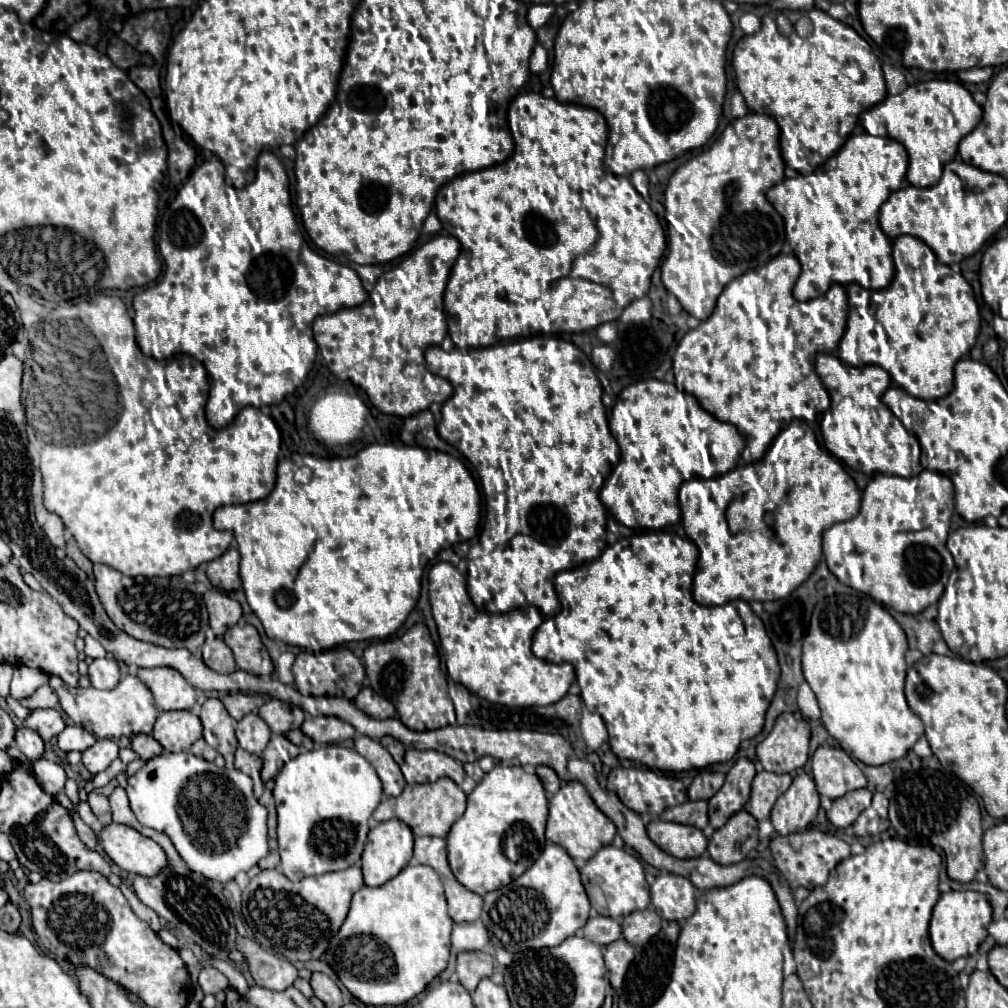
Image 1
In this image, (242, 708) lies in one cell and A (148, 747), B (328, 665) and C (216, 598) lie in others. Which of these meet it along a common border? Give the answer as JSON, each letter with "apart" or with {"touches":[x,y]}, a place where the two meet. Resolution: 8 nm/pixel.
{"A":"apart","B":"apart","C":"apart"}

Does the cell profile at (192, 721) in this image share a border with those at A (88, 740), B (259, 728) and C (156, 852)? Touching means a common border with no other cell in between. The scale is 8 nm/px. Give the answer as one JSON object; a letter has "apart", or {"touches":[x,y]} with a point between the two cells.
{"A":"apart","B":"apart","C":"apart"}

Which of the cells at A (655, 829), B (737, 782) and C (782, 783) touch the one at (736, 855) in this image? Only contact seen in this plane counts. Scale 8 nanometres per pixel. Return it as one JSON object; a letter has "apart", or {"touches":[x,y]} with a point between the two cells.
{"A":{"touches":[707,843]},"B":{"touches":[728,819]},"C":{"touches":[751,815]}}

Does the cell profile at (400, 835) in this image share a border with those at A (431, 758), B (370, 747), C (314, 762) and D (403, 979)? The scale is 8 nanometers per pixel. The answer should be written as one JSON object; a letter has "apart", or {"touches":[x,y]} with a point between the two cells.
{"A":"apart","B":"apart","C":{"touches":[364,844]},"D":{"touches":[390,878]}}

